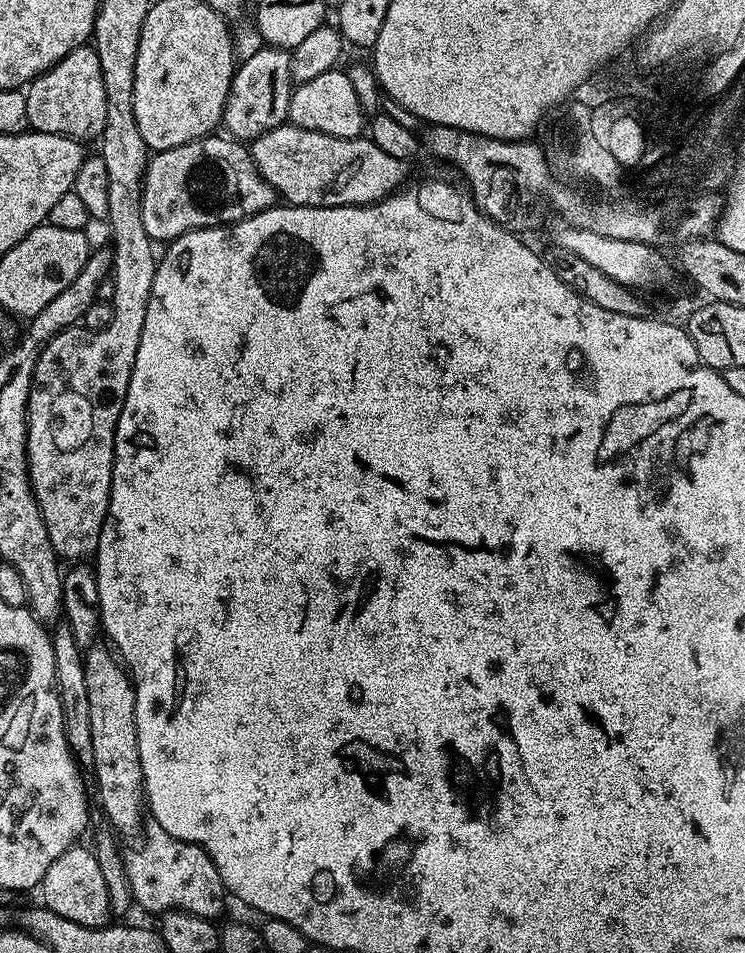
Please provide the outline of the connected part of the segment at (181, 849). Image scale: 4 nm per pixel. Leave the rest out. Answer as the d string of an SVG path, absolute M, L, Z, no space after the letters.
M155 822L143 829L143 840L144 845L137 852L127 853L124 862L133 901L155 914L179 910L216 918L224 908L226 889L206 850L166 834Z

